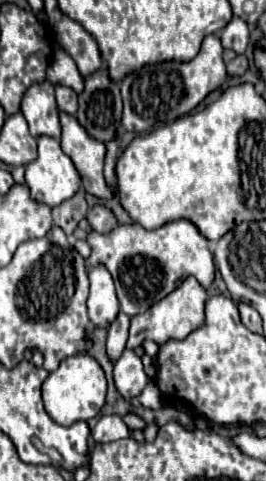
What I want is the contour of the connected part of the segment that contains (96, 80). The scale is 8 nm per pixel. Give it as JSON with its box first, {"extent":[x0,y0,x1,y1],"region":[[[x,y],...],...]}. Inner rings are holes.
{"extent":[76,69,122,141],"region":[[[106,69],[84,79],[84,93],[78,95],[80,109],[76,119],[98,141],[110,141],[116,135],[122,113],[122,97],[118,83],[110,81]]]}

